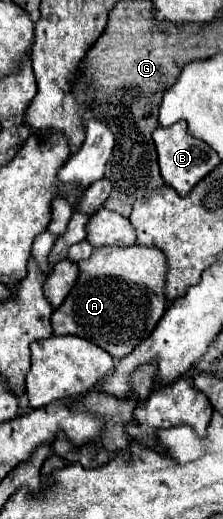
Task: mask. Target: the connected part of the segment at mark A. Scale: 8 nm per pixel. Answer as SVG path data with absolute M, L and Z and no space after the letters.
M102 246L94 248L92 256L88 260L78 262L80 276L74 284L72 292L66 296L60 308L52 312L52 330L56 336L74 334L82 336L100 348L104 348L112 358L124 358L128 356L150 332L156 328L158 320L168 308L168 300L164 296L166 286L166 272L168 262L160 248L156 246Z

